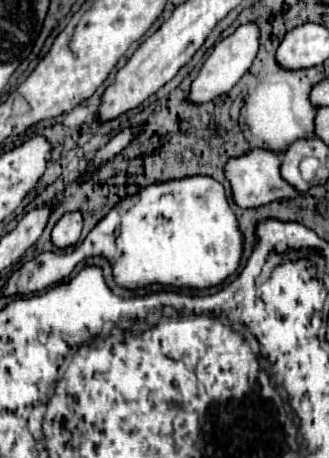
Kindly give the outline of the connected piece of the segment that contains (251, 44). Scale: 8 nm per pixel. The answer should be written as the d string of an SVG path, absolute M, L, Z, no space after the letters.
M246 23L240 25L232 35L228 35L226 39L222 39L210 53L210 57L204 61L198 77L192 81L190 85L190 95L188 101L190 103L208 103L224 93L228 93L238 81L240 77L250 69L254 57L258 53L258 27L254 23Z

